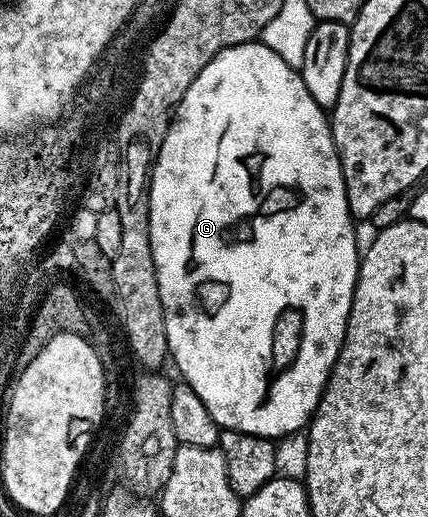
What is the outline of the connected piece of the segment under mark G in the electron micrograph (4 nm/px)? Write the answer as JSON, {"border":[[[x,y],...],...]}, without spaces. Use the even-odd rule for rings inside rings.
{"border":[[[260,41],[223,49],[215,57],[211,57],[211,61],[207,61],[207,65],[203,65],[199,77],[195,77],[195,81],[191,81],[191,89],[187,89],[187,93],[181,98],[181,104],[177,106],[169,124],[167,137],[159,149],[157,160],[153,163],[153,169],[149,176],[149,224],[151,225],[151,253],[155,257],[159,297],[163,301],[169,354],[171,363],[174,363],[181,370],[180,378],[188,383],[191,389],[195,389],[195,393],[199,393],[199,401],[203,401],[203,405],[207,405],[207,413],[211,413],[211,417],[216,421],[217,426],[226,431],[242,431],[243,433],[258,435],[264,439],[280,441],[284,435],[293,435],[300,427],[302,430],[317,413],[321,395],[325,392],[329,374],[337,360],[341,343],[345,339],[345,326],[349,320],[353,291],[357,287],[359,247],[357,251],[357,231],[353,228],[355,220],[347,205],[347,189],[343,181],[343,169],[333,144],[333,129],[330,120],[327,118],[326,108],[320,107],[315,101],[315,97],[311,97],[311,93],[307,93],[307,85],[303,85],[301,72],[298,68],[287,65],[287,61],[283,61],[283,57],[279,57],[279,53],[275,53],[275,49],[267,49],[267,45]]]}

